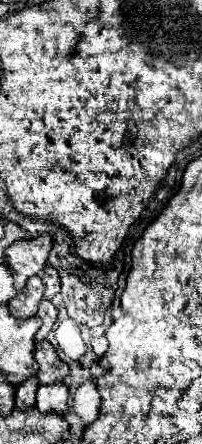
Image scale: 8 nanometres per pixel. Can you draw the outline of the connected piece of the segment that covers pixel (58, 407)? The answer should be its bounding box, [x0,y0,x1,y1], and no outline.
[37,383,69,415]

